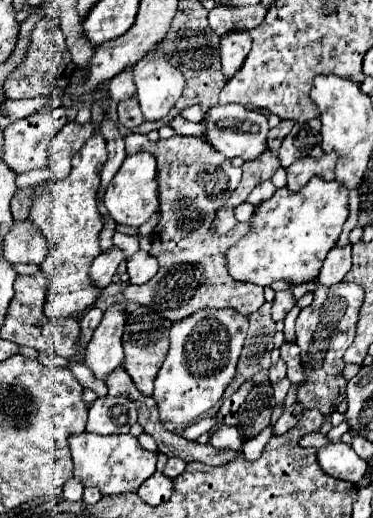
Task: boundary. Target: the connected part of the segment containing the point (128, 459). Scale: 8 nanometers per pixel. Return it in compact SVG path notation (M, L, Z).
M84 431L72 435L68 445L74 461L74 477L84 487L100 489L102 495L136 491L156 471L156 453L140 447L138 439L132 435L96 435Z

